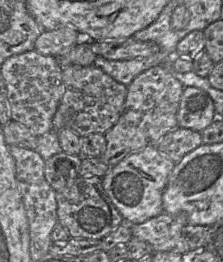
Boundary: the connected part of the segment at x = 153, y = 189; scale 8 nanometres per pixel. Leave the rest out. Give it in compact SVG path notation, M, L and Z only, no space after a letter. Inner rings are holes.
M147 146L133 153L118 164L102 178L103 187L129 225L136 225L156 217L163 212L162 196L175 163L163 155L157 146Z

